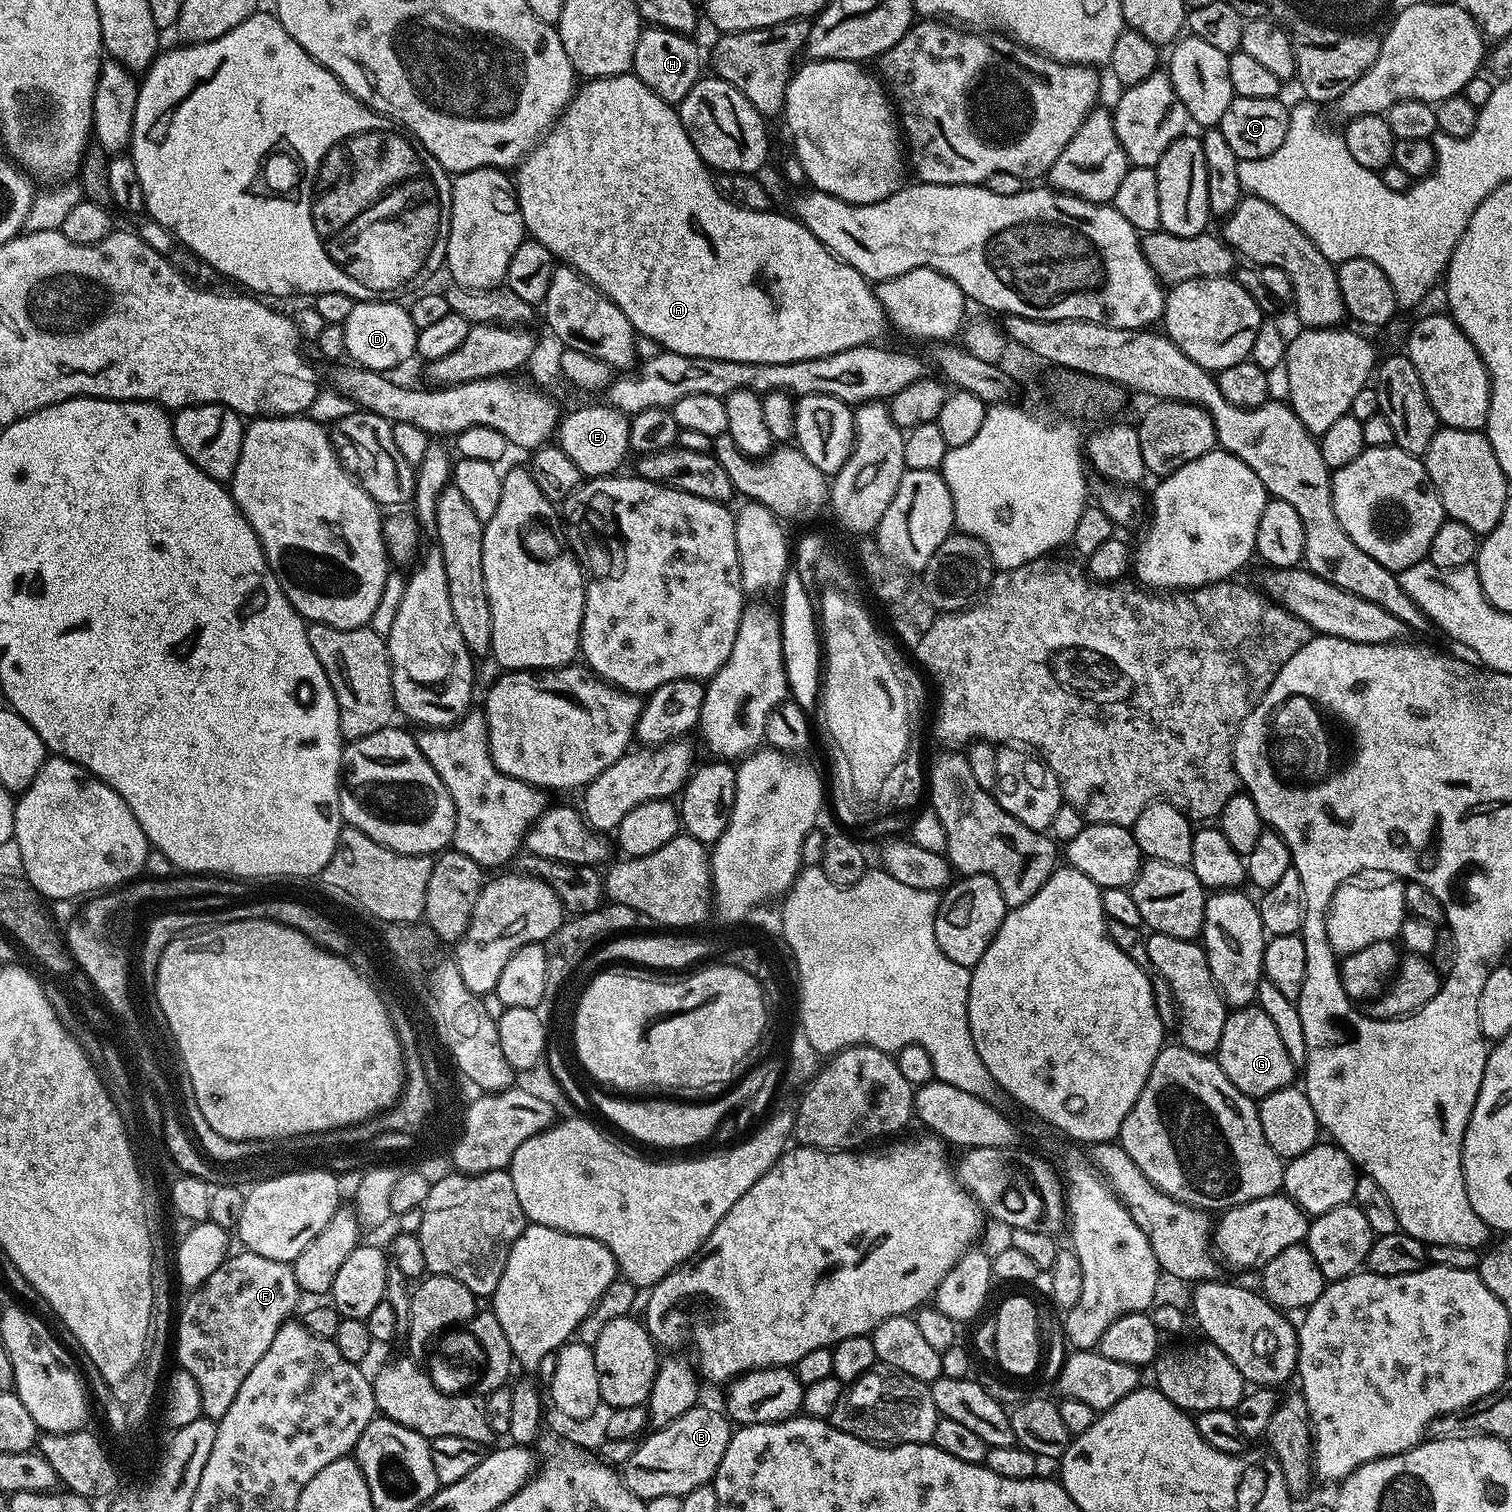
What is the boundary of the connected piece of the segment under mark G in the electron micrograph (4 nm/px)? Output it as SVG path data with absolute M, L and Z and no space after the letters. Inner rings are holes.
M1259 1006L1244 1008L1241 1012L1233 1011L1224 1024L1218 1061L1222 1071L1238 1086L1238 1090L1248 1093L1253 1098L1263 1098L1279 1088L1287 1088L1293 1083L1297 1065L1289 1055L1278 1026Z

